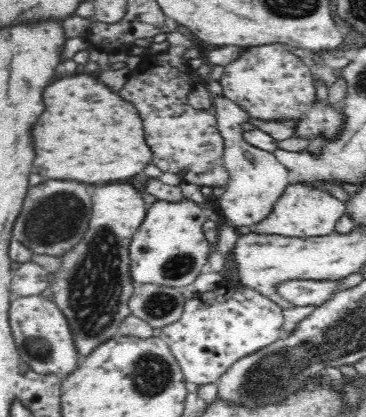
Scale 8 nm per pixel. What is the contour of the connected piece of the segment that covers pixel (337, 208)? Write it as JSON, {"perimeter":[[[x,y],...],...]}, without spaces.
{"perimeter":[[[295,182],[277,200],[270,216],[254,227],[253,233],[287,237],[318,237],[332,234],[336,223],[346,214],[346,203],[334,198],[324,189]]]}

